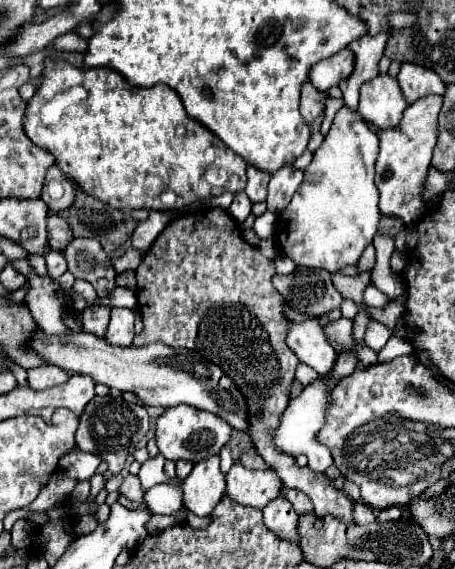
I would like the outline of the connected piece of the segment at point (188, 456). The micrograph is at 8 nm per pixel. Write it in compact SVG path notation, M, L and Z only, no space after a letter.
M176 406L172 410L164 410L156 422L156 444L164 458L168 460L188 460L198 462L200 458L216 456L220 448L228 442L232 428L216 414L208 414L206 410L196 410L194 406Z

